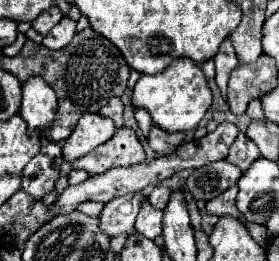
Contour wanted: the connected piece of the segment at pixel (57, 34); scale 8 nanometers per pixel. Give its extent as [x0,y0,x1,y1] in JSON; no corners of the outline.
[43,16,75,50]

